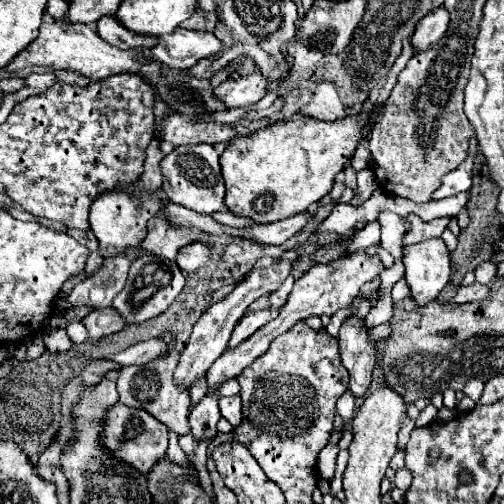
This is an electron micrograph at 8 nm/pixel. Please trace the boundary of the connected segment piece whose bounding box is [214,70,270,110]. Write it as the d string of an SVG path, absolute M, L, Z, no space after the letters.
M258 70L248 78L240 78L238 82L230 82L230 80L222 82L214 90L214 94L226 106L226 110L234 110L234 108L246 108L256 104L264 96L268 86L270 82Z

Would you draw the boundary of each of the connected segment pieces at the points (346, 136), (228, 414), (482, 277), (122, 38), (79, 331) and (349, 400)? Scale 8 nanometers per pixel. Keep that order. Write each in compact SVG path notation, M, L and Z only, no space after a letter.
M356 114L352 118L342 118L336 122L298 116L294 120L274 122L266 128L260 128L252 136L246 138L240 136L232 140L220 156L222 178L226 184L226 196L224 196L226 208L232 210L236 216L250 218L254 224L278 222L282 218L308 210L310 204L318 202L330 192L334 176L344 168L346 160L352 158L358 142L362 140L362 130L366 124L368 120L362 120L362 114Z
M230 396L230 398L220 398L220 414L222 418L226 418L234 428L240 426L242 420L242 404L240 404L240 396Z
M488 260L488 262L480 264L480 266L474 270L474 274L476 274L476 282L480 282L480 284L490 284L490 282L494 280L494 276L496 276L496 266Z
M102 16L96 24L98 34L112 46L116 48L154 48L156 46L156 38L146 38L146 36L138 36L132 34L128 30L124 30L124 26L114 18L114 16Z
M79 321L68 324L66 332L68 332L68 338L72 340L72 344L80 344L80 342L84 342L88 338L85 326Z
M346 392L340 400L338 400L338 404L336 404L336 410L340 412L340 416L342 416L342 420L344 422L350 422L352 420L352 416L354 416L354 402L356 402L356 398L350 394L350 392Z

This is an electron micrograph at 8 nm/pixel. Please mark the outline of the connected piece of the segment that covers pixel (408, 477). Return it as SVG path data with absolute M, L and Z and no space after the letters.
M402 468L396 472L396 478L394 478L394 484L400 488L400 490L408 490L410 484L412 484L412 472L408 472L408 468Z

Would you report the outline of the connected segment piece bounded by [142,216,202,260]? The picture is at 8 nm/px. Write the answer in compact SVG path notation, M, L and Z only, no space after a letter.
M154 216L148 222L148 234L142 242L142 248L152 256L174 260L182 246L198 242L200 238L202 232L196 228L172 228L164 218Z

